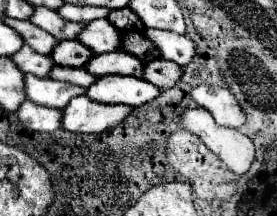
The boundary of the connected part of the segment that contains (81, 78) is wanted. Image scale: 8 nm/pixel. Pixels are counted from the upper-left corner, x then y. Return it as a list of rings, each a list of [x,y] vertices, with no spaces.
[[[54,66],[50,70],[50,78],[52,80],[60,80],[60,82],[68,82],[80,88],[88,88],[96,78],[92,74],[88,74],[82,68],[64,68],[64,66]]]

